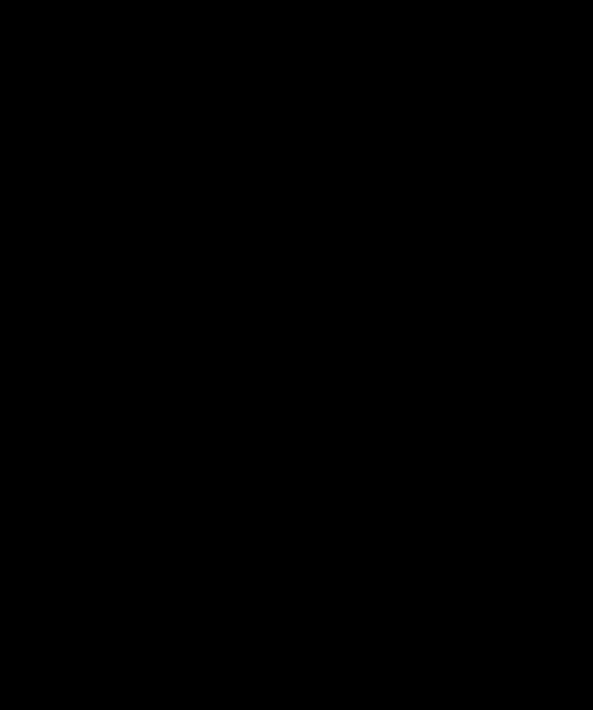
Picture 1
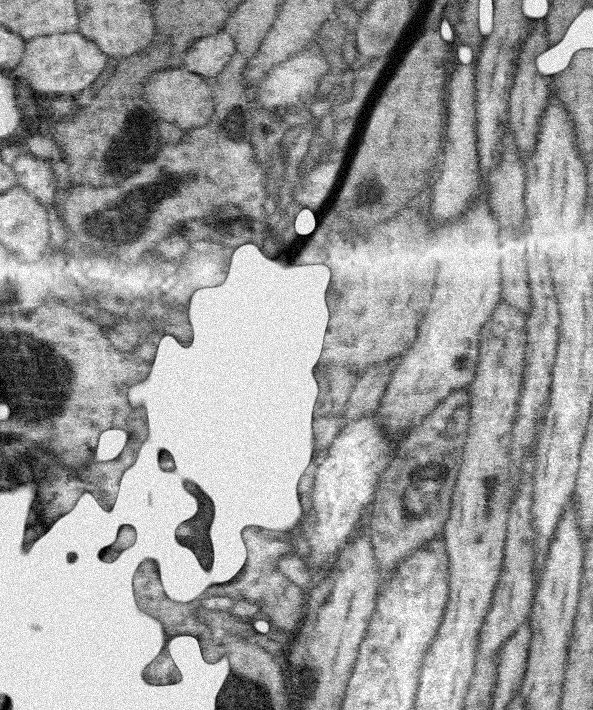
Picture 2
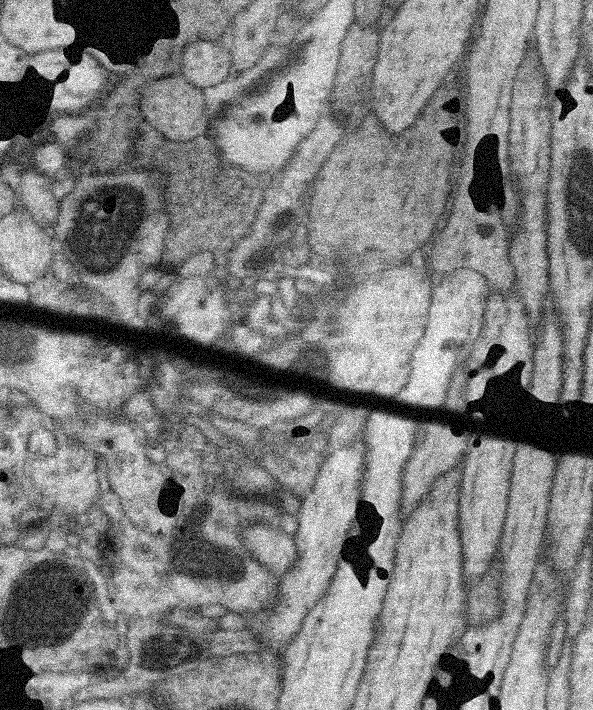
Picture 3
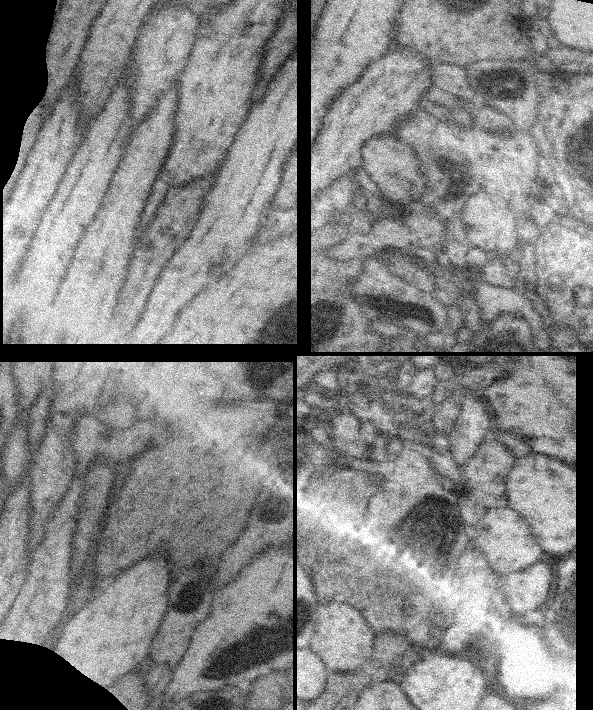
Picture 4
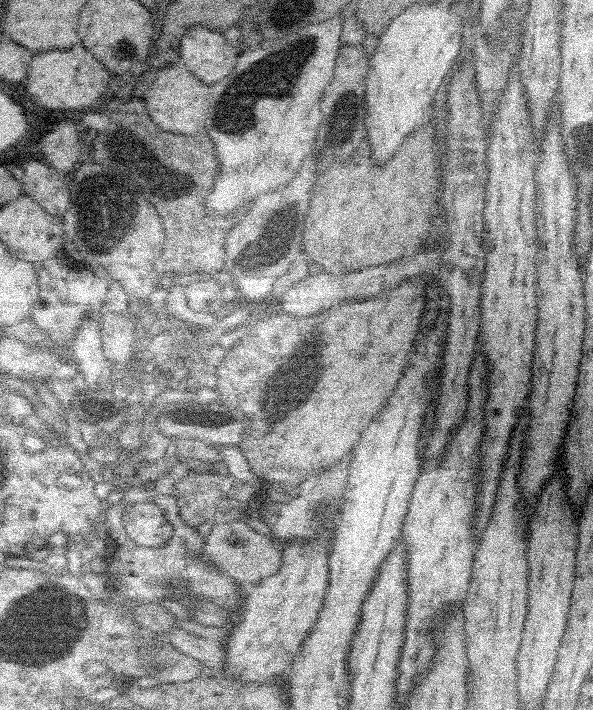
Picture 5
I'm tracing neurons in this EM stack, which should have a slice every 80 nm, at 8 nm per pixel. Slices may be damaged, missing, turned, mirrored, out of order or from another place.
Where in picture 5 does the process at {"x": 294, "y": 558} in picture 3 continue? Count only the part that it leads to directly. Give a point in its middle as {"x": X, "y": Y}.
{"x": 235, "y": 546}

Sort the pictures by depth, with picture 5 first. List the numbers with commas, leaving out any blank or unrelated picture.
5, 4, 3, 2

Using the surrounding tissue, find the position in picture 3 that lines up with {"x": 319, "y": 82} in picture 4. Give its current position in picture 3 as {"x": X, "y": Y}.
{"x": 347, "y": 606}

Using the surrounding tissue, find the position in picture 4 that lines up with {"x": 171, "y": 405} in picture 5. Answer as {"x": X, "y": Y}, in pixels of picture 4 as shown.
{"x": 437, "y": 329}

